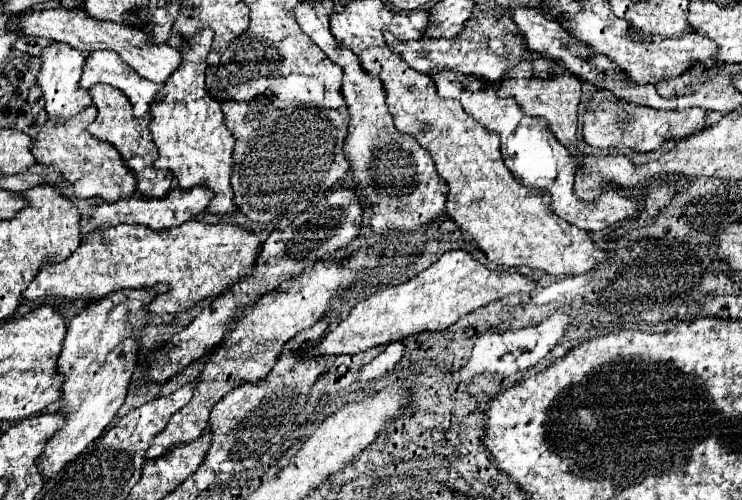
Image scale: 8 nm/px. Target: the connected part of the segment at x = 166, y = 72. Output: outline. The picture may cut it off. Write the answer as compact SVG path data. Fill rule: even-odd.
M45 9L45 11L33 11L25 15L25 23L21 23L21 35L33 35L33 37L47 37L53 41L69 43L71 47L91 53L97 49L109 49L115 51L129 67L133 67L141 77L155 81L163 85L181 65L181 53L173 49L171 45L151 45L143 31L137 31L135 27L121 27L119 23L97 23L95 19L89 19L81 9Z

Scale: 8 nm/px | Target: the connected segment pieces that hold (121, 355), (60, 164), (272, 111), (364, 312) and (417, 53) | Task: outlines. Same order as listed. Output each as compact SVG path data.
M119 291L117 295L109 295L109 299L101 299L101 303L91 303L69 323L57 363L57 373L65 377L61 385L65 427L47 441L41 459L37 459L37 467L45 475L43 479L57 477L71 459L77 459L105 431L123 405L137 363L139 345L135 333L147 323L147 311L143 307L151 299L153 291Z
M89 105L79 115L67 119L63 125L55 127L55 121L47 121L41 135L37 135L37 141L33 143L33 157L39 165L53 165L61 171L61 175L73 185L75 195L85 197L101 197L107 203L113 203L117 199L129 199L135 195L135 175L129 171L125 161L121 161L119 151L97 137L93 137L87 127L95 119L97 109Z
M257 95L249 103L223 103L225 125L235 137L233 153L233 177L231 185L237 193L237 207L249 221L271 223L285 213L299 213L323 199L331 187L345 177L349 161L343 155L343 139L347 135L349 113L347 107L341 111L321 111L319 107L287 107L275 109L265 95Z
M463 249L447 251L437 263L433 263L429 269L421 271L407 283L385 287L375 295L359 301L351 309L351 313L335 329L325 333L321 343L311 345L305 355L355 355L377 345L401 341L415 333L443 331L459 317L491 301L503 299L511 293L529 293L531 289L533 281L519 273L487 269Z
M497 11L475 15L473 19L469 19L469 23L465 23L463 33L451 39L425 37L413 43L397 43L391 35L385 35L385 37L389 39L389 47L393 47L393 51L397 51L409 63L409 67L421 73L439 73L449 69L449 71L459 71L463 75L475 75L491 83L501 83L509 69L513 69L519 61L529 59L533 63L533 73L537 77L541 79L549 77L551 61L527 49L525 37L517 31L515 23L507 15L497 15Z

